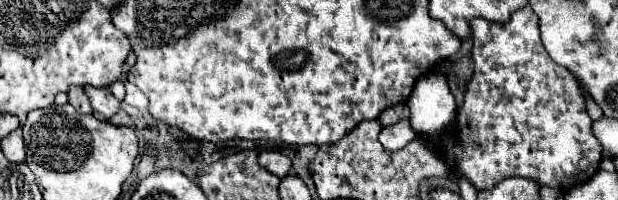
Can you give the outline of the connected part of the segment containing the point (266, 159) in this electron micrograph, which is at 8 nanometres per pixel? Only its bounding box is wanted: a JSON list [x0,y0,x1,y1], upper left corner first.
[259,150,291,178]

